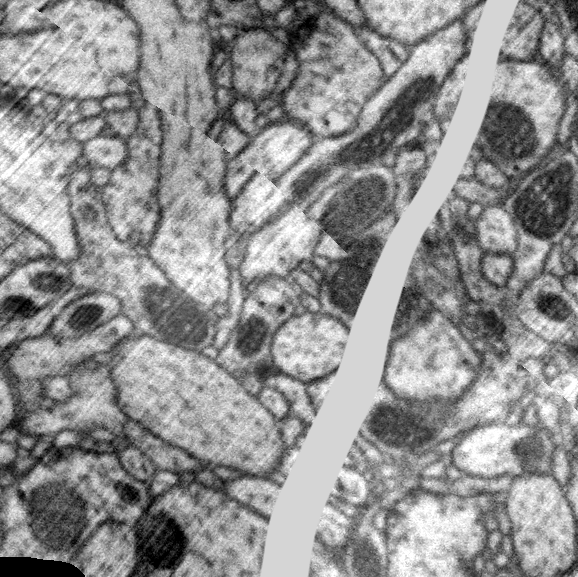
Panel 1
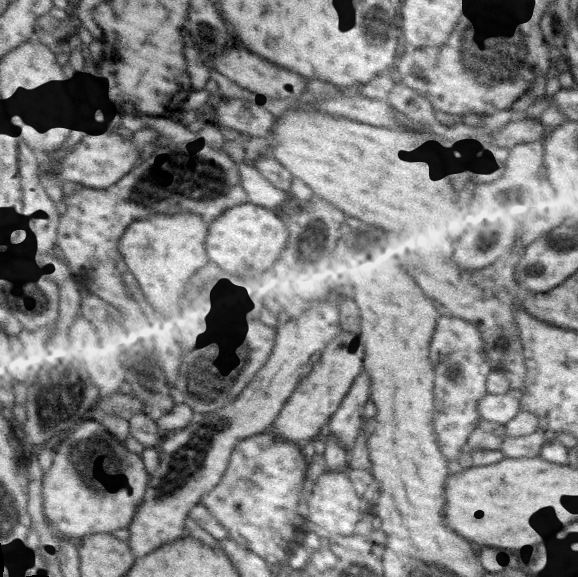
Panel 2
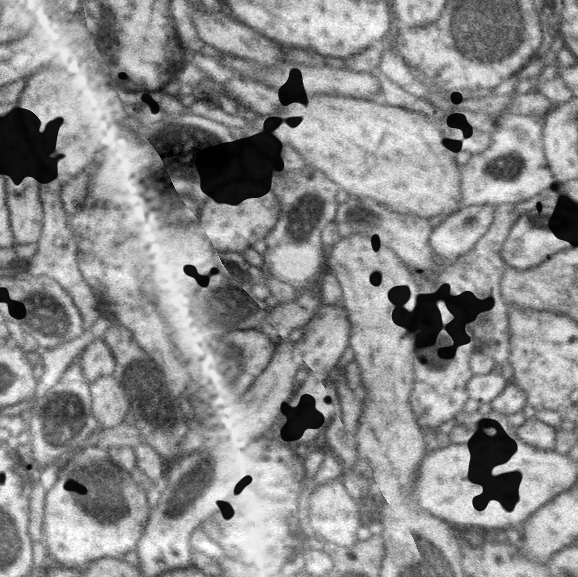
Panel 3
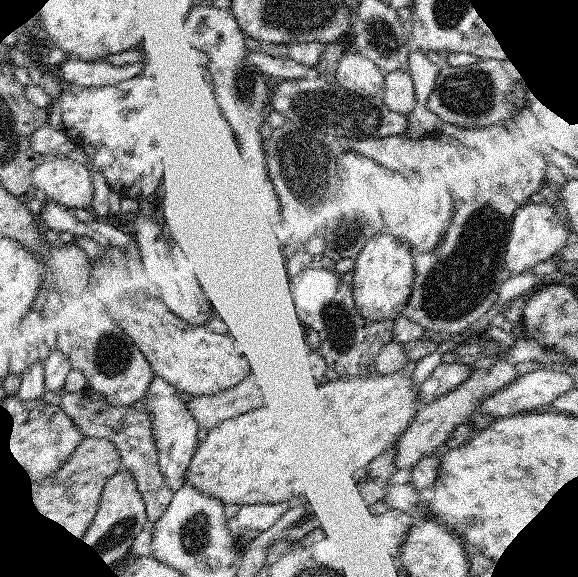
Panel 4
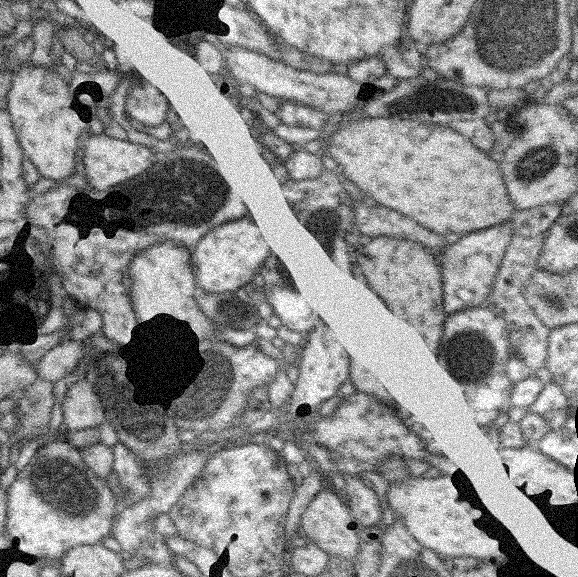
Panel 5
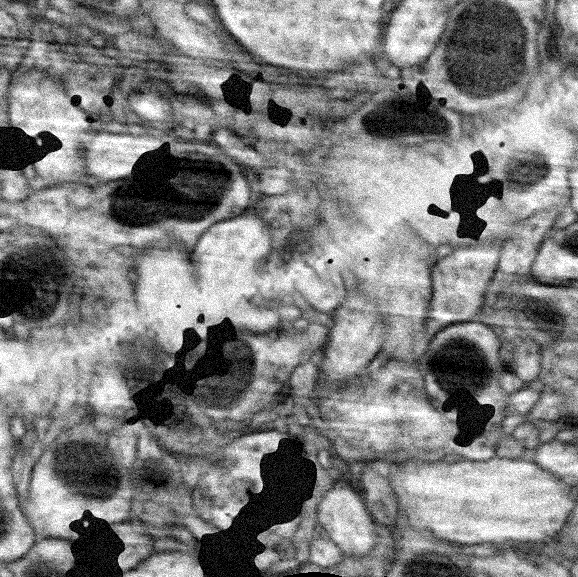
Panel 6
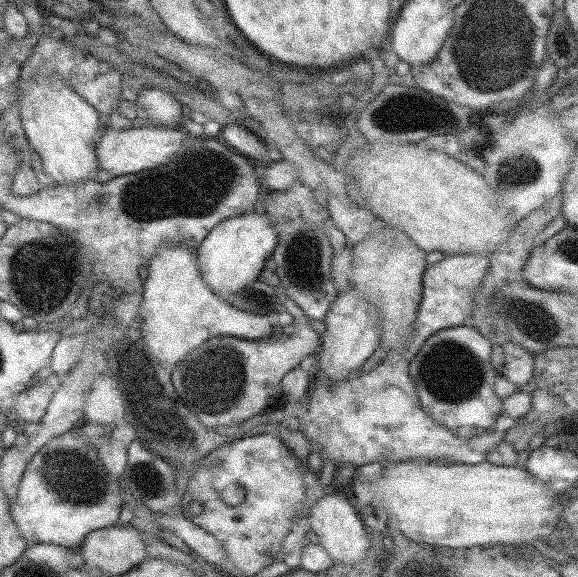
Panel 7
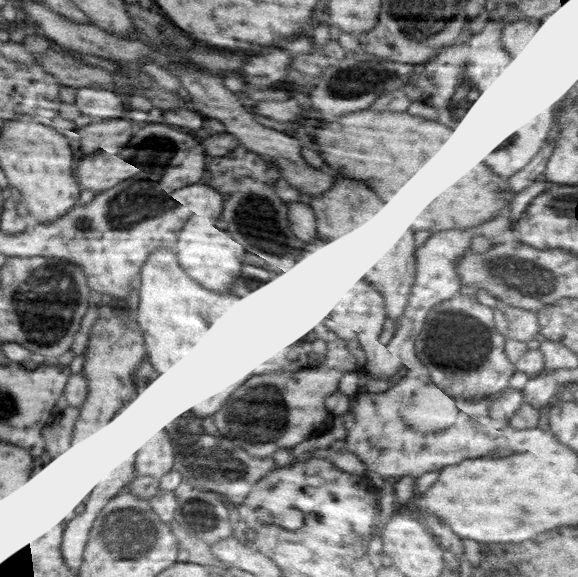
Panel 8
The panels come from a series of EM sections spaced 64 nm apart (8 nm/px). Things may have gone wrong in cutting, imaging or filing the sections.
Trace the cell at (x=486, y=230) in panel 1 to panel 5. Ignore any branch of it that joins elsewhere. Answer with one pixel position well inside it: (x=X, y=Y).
(x=83, y=409)

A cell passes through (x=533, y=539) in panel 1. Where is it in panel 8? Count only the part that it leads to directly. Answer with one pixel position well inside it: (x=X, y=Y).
(x=39, y=161)

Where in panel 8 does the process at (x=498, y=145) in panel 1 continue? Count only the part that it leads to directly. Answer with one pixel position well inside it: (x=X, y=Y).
(x=125, y=549)

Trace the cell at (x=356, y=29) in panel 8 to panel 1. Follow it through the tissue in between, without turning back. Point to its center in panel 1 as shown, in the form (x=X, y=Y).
(x=108, y=556)

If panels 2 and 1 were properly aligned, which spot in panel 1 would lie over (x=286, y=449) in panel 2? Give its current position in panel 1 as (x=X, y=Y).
(x=297, y=118)

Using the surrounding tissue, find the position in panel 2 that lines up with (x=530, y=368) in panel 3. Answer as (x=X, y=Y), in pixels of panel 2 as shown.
(x=548, y=389)

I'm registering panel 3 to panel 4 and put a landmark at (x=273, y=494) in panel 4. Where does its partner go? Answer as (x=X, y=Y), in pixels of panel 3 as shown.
(x=428, y=133)

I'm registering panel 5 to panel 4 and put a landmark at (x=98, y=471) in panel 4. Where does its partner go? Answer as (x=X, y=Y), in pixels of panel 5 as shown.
(x=556, y=288)

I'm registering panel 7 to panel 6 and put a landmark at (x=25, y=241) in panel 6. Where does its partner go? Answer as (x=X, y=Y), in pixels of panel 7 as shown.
(x=34, y=236)

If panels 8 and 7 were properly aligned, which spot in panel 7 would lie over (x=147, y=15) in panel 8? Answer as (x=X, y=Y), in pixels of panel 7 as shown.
(x=218, y=24)

